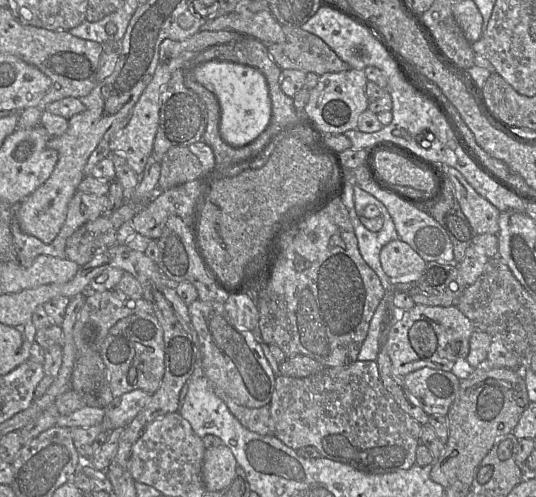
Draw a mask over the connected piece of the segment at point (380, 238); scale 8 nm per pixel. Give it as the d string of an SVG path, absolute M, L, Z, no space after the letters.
M345 182L344 193L341 200L348 210L355 236L357 238L358 249L366 264L376 273L386 293L397 293L393 291L393 280L387 276L382 269L379 255L382 247L392 240L399 239L393 220L383 204L377 207L383 218L383 226L377 232L370 232L361 223L355 211L353 184Z

